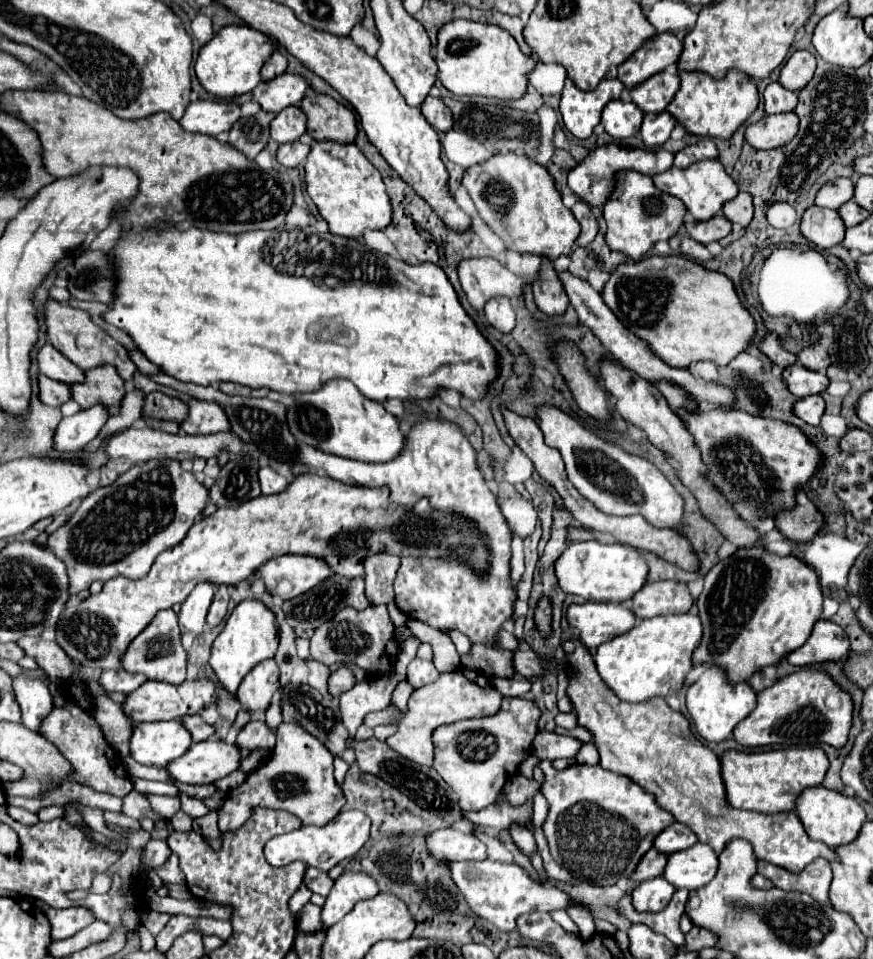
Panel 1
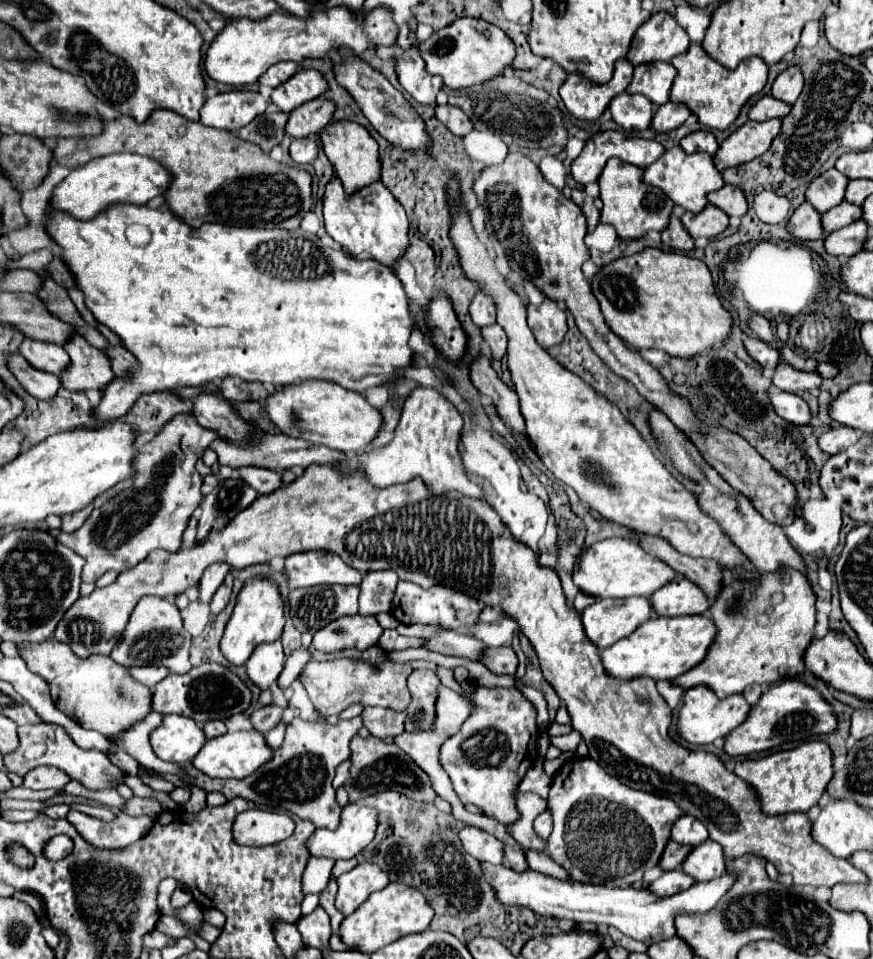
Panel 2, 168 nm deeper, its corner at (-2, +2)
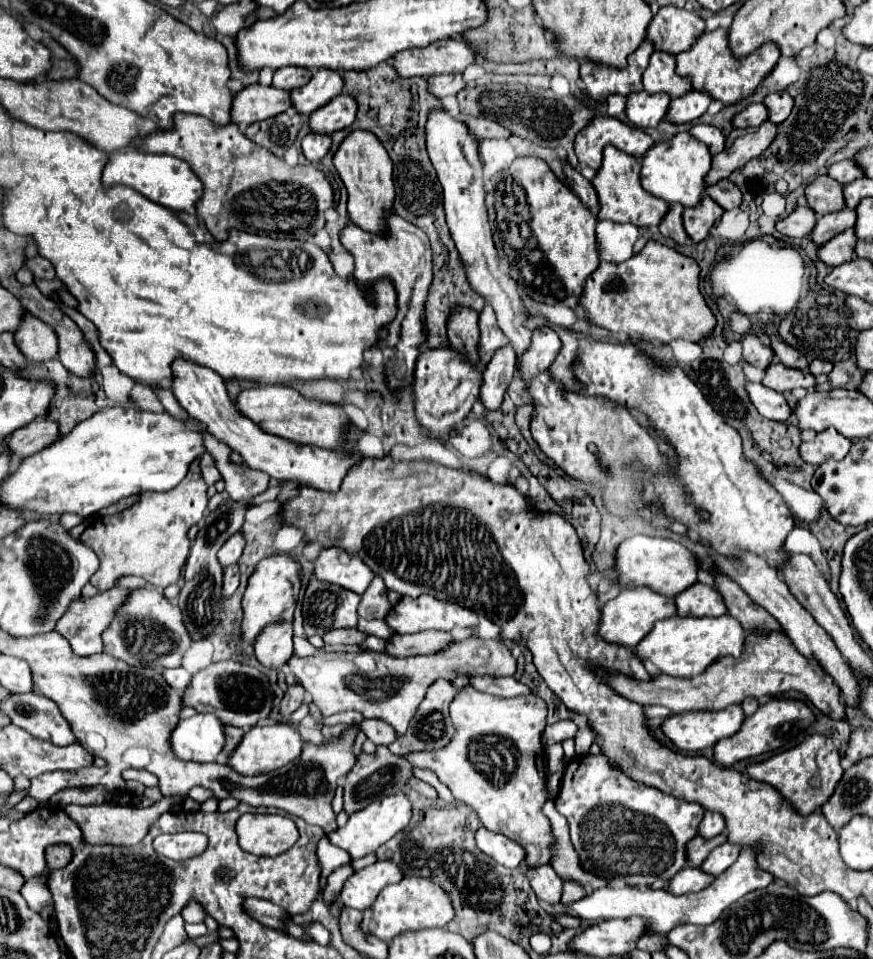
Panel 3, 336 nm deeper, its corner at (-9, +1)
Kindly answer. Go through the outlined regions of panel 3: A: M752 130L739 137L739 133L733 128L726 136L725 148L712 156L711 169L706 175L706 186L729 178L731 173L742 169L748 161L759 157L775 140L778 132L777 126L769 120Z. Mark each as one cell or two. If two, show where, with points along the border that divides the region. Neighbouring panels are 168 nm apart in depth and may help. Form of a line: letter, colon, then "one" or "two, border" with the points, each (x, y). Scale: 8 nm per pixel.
A: one

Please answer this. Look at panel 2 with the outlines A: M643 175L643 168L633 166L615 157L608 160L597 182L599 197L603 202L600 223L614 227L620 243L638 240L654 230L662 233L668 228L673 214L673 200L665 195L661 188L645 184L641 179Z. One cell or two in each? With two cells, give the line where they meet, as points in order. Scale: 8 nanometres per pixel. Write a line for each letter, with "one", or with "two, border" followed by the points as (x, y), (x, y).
A: one

